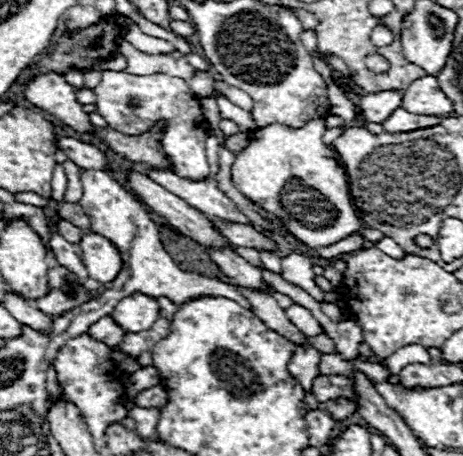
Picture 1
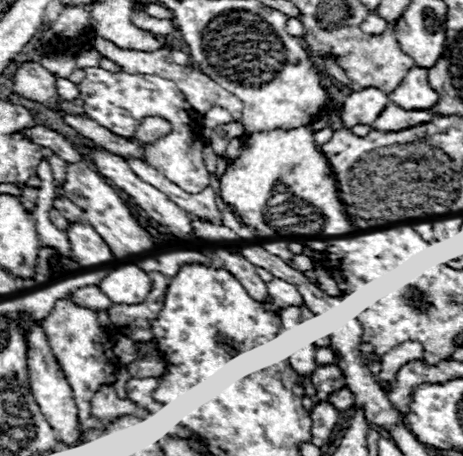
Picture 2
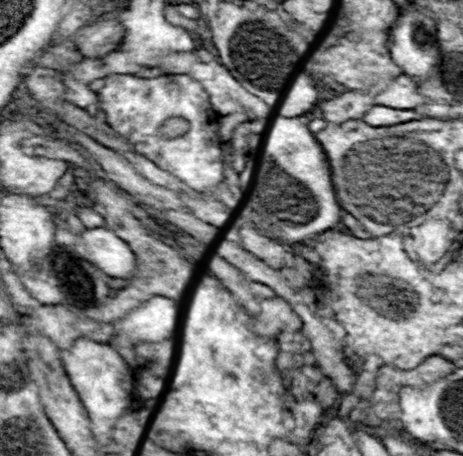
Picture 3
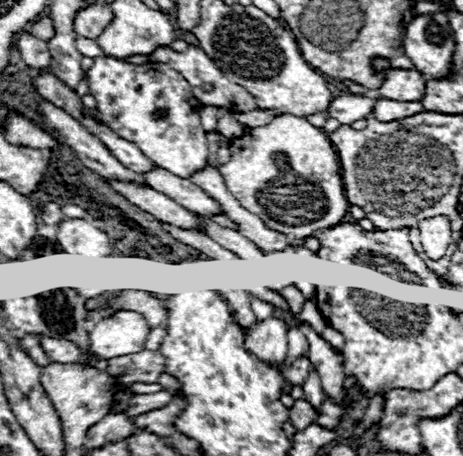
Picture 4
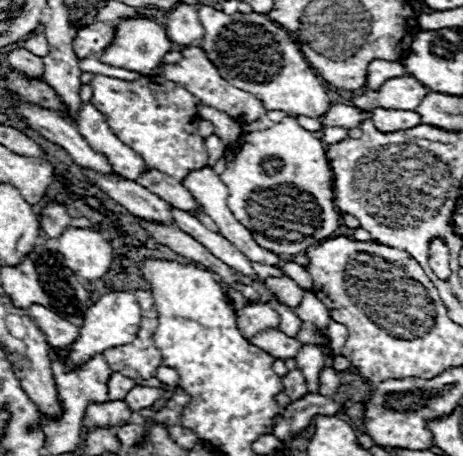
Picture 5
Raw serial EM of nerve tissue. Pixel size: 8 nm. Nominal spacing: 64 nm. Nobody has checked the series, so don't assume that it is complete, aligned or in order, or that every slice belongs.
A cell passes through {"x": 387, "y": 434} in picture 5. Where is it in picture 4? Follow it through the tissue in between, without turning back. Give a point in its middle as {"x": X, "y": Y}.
{"x": 399, "y": 430}

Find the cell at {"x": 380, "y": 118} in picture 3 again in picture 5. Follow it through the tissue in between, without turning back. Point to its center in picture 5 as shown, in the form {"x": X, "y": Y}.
{"x": 386, "y": 121}

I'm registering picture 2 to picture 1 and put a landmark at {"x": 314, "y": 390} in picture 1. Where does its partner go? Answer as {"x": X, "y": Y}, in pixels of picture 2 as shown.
{"x": 319, "y": 386}

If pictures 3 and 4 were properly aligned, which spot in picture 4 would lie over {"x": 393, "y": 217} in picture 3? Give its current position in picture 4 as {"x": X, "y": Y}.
{"x": 402, "y": 210}

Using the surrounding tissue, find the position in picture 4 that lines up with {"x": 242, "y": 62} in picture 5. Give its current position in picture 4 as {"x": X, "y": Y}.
{"x": 240, "y": 57}

